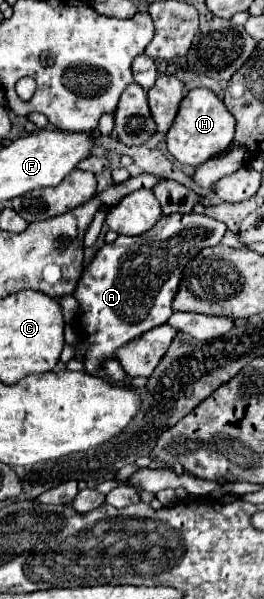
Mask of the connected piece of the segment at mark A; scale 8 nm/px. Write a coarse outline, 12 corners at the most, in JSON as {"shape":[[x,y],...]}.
{"shape":[[169,214],[105,244],[75,298],[95,374],[173,314],[177,266],[227,226]]}

